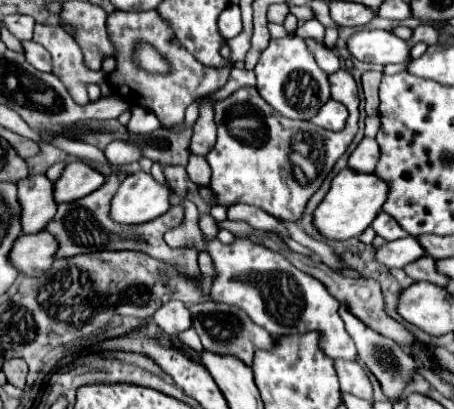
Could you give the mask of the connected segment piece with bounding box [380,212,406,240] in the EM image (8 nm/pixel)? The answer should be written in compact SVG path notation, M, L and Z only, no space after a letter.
M380 212L382 214L382 238L386 240L396 240L396 238L402 238L406 232L394 222L394 218L390 218L386 212Z

